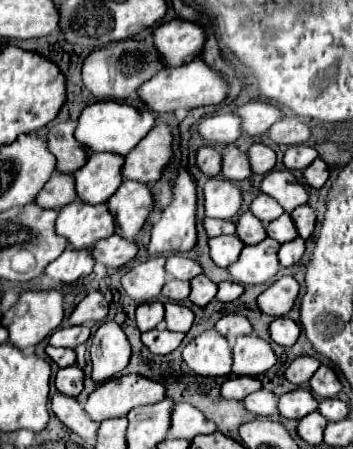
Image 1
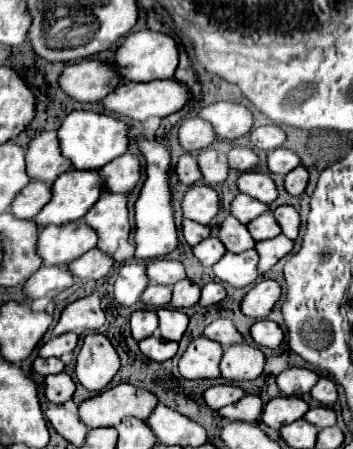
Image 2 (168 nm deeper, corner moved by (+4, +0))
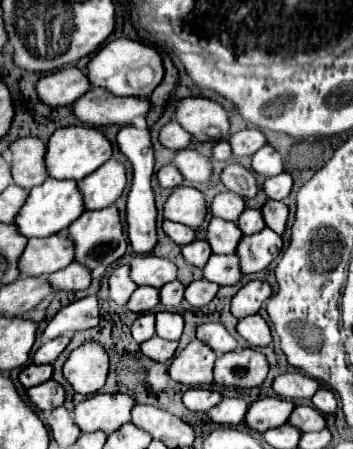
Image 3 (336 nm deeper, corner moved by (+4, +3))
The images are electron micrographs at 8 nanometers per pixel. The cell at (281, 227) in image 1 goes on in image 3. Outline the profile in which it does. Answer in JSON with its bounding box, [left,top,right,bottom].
[237,209,265,235]

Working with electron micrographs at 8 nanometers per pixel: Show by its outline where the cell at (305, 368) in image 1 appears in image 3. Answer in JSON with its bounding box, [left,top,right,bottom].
[273,373,319,401]

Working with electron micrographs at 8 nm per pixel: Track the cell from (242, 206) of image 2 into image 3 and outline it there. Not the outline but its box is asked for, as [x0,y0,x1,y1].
[211,191,245,221]

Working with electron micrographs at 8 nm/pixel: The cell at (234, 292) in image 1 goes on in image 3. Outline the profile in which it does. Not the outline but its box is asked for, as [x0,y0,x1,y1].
[183,279,219,307]

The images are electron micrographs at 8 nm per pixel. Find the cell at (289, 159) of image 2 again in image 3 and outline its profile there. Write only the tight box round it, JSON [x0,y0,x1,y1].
[251,145,283,177]

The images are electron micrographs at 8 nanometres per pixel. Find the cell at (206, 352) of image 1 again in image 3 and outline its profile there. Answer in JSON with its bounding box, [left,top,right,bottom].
[169,339,215,387]

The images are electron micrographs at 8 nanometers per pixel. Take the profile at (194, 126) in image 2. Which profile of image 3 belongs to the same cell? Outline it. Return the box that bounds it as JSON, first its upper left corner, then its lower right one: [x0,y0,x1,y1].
[159,121,191,151]

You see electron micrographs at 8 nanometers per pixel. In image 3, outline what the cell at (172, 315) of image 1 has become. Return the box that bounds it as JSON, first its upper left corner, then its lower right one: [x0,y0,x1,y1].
[155,311,183,341]

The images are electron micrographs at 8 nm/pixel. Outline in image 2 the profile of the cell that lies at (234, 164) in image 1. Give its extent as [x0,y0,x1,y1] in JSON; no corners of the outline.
[199,150,229,184]

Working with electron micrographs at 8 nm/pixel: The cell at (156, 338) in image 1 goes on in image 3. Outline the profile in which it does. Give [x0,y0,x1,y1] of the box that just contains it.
[141,337,177,363]

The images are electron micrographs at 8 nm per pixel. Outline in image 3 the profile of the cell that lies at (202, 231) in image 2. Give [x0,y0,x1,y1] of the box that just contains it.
[163,221,195,245]

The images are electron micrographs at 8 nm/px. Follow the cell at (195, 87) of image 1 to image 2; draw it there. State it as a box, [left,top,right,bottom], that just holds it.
[103,78,191,122]

